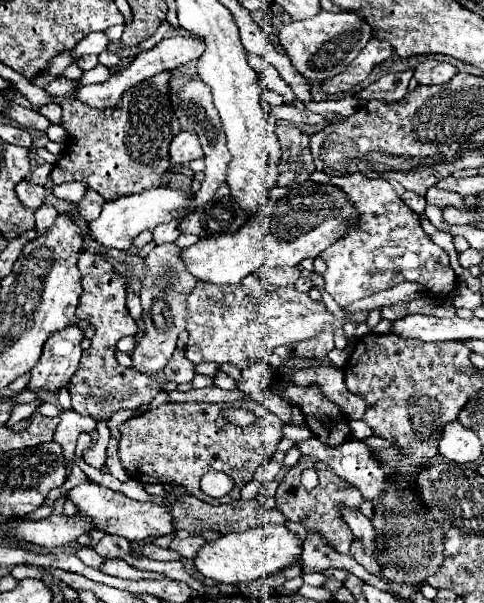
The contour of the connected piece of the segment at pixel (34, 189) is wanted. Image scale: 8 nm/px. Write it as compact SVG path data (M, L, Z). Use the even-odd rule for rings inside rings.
M24 179L24 181L20 181L20 183L16 185L16 193L18 193L20 201L34 211L34 209L38 209L38 207L44 203L44 199L46 199L46 195L48 195L48 189Z

